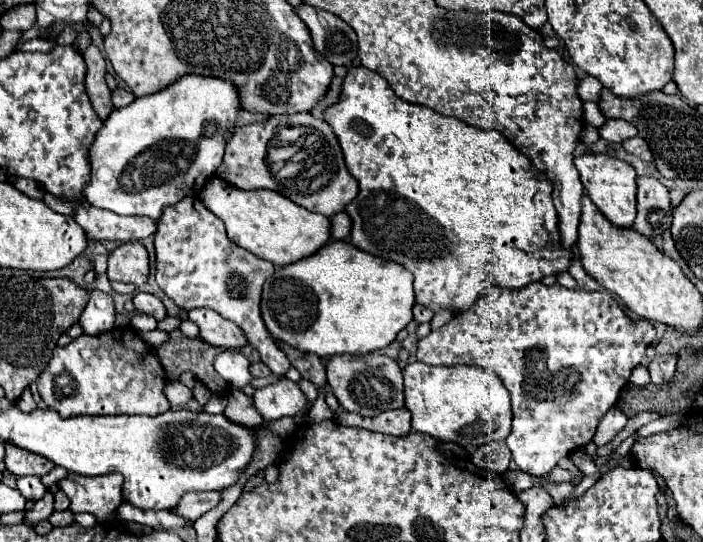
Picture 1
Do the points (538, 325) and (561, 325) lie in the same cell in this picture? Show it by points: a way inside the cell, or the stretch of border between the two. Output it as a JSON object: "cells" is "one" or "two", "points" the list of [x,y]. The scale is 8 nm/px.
{"cells":"one","points":[[549,313]]}

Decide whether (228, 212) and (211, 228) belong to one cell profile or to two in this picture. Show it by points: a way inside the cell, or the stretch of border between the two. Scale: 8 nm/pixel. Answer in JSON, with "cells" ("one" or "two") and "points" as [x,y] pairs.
{"cells":"two","points":[[199,196],[200,201],[216,217],[219,217],[219,220],[223,221],[228,237],[236,245],[247,250]]}

